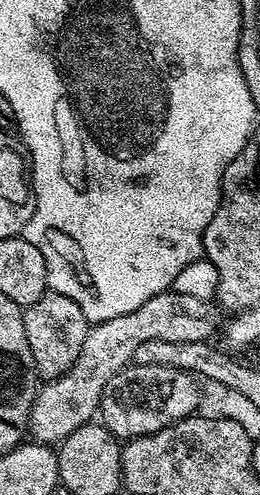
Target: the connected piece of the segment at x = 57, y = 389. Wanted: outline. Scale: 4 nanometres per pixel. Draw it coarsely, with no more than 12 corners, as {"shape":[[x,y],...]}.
{"shape":[[168,290],[92,323],[36,391],[26,431],[55,446],[92,423],[141,342],[201,344],[218,303]]}

